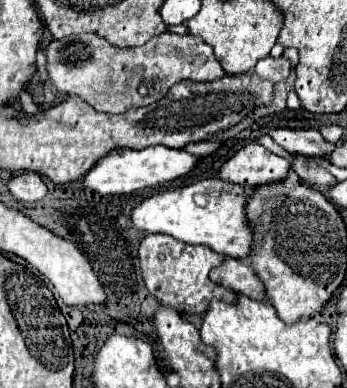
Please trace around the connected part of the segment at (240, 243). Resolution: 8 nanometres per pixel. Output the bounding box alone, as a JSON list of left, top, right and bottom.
[132,178,252,258]

